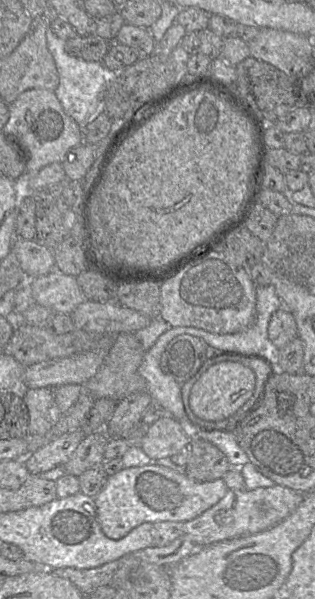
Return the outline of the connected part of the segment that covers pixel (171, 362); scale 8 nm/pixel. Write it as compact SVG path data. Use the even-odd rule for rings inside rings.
M179 335L166 346L160 360L162 371L182 385L191 379L207 360L207 343L192 335Z

